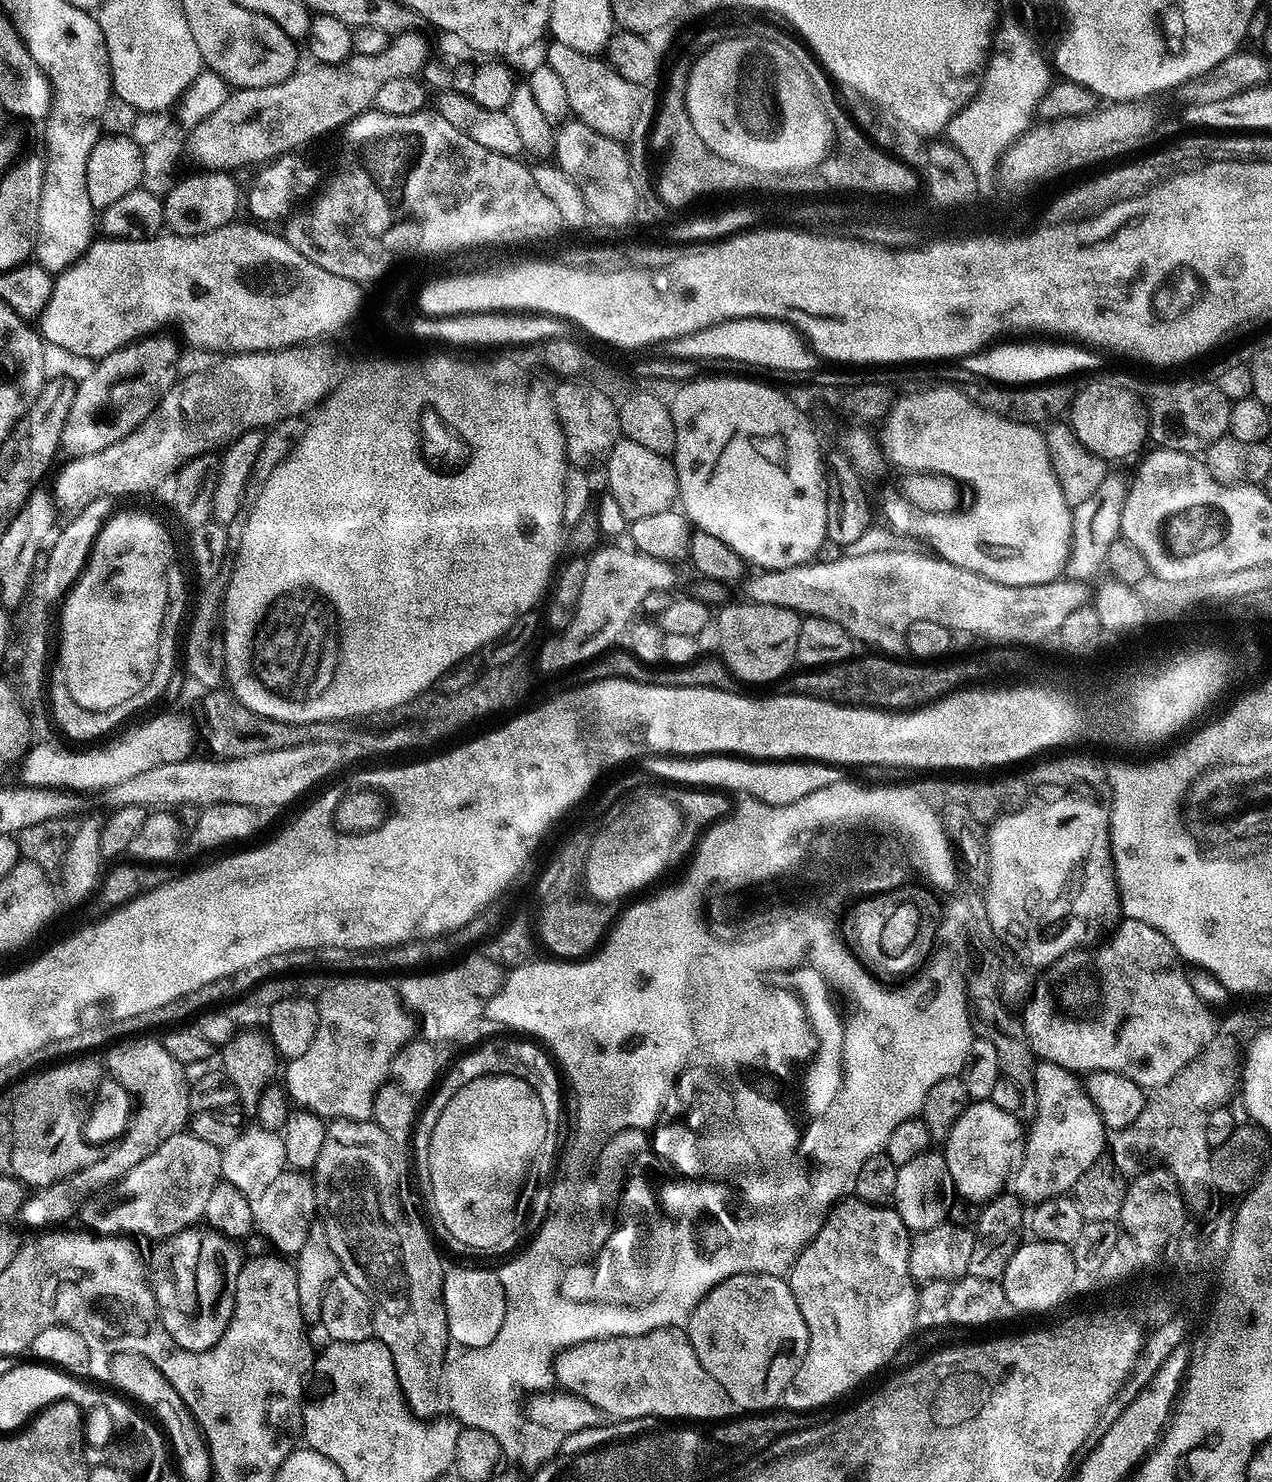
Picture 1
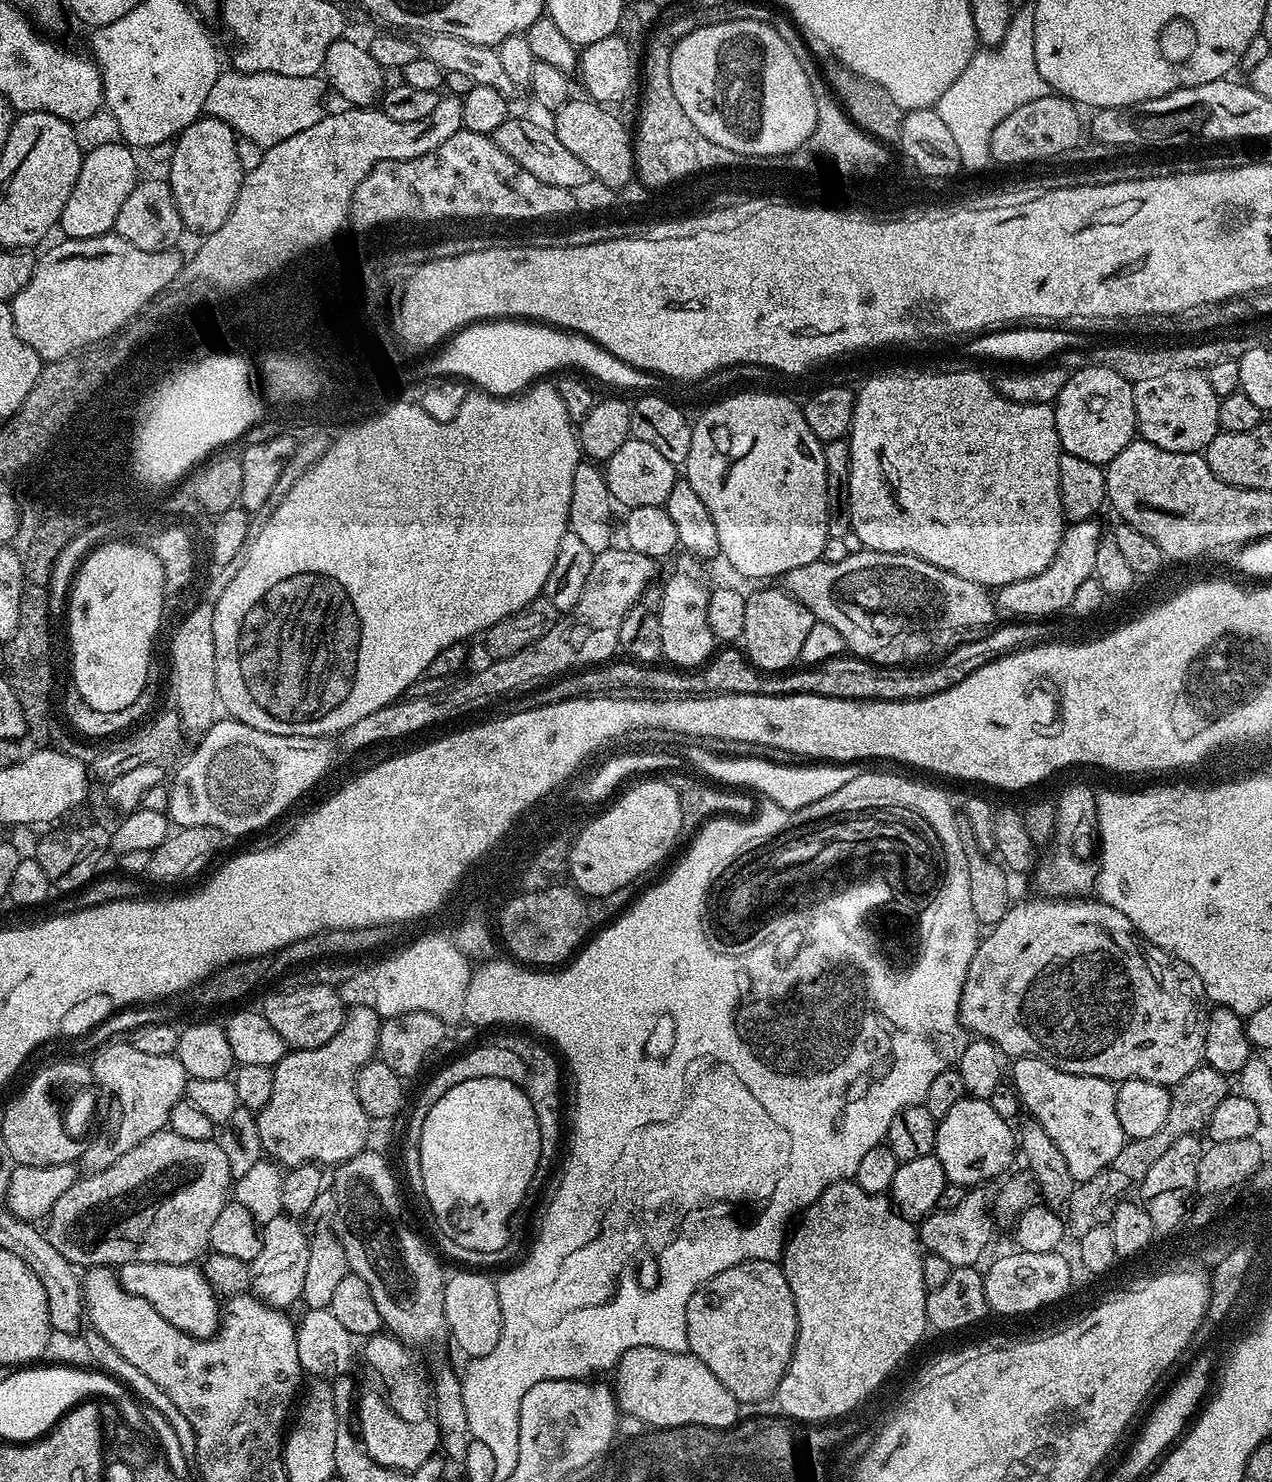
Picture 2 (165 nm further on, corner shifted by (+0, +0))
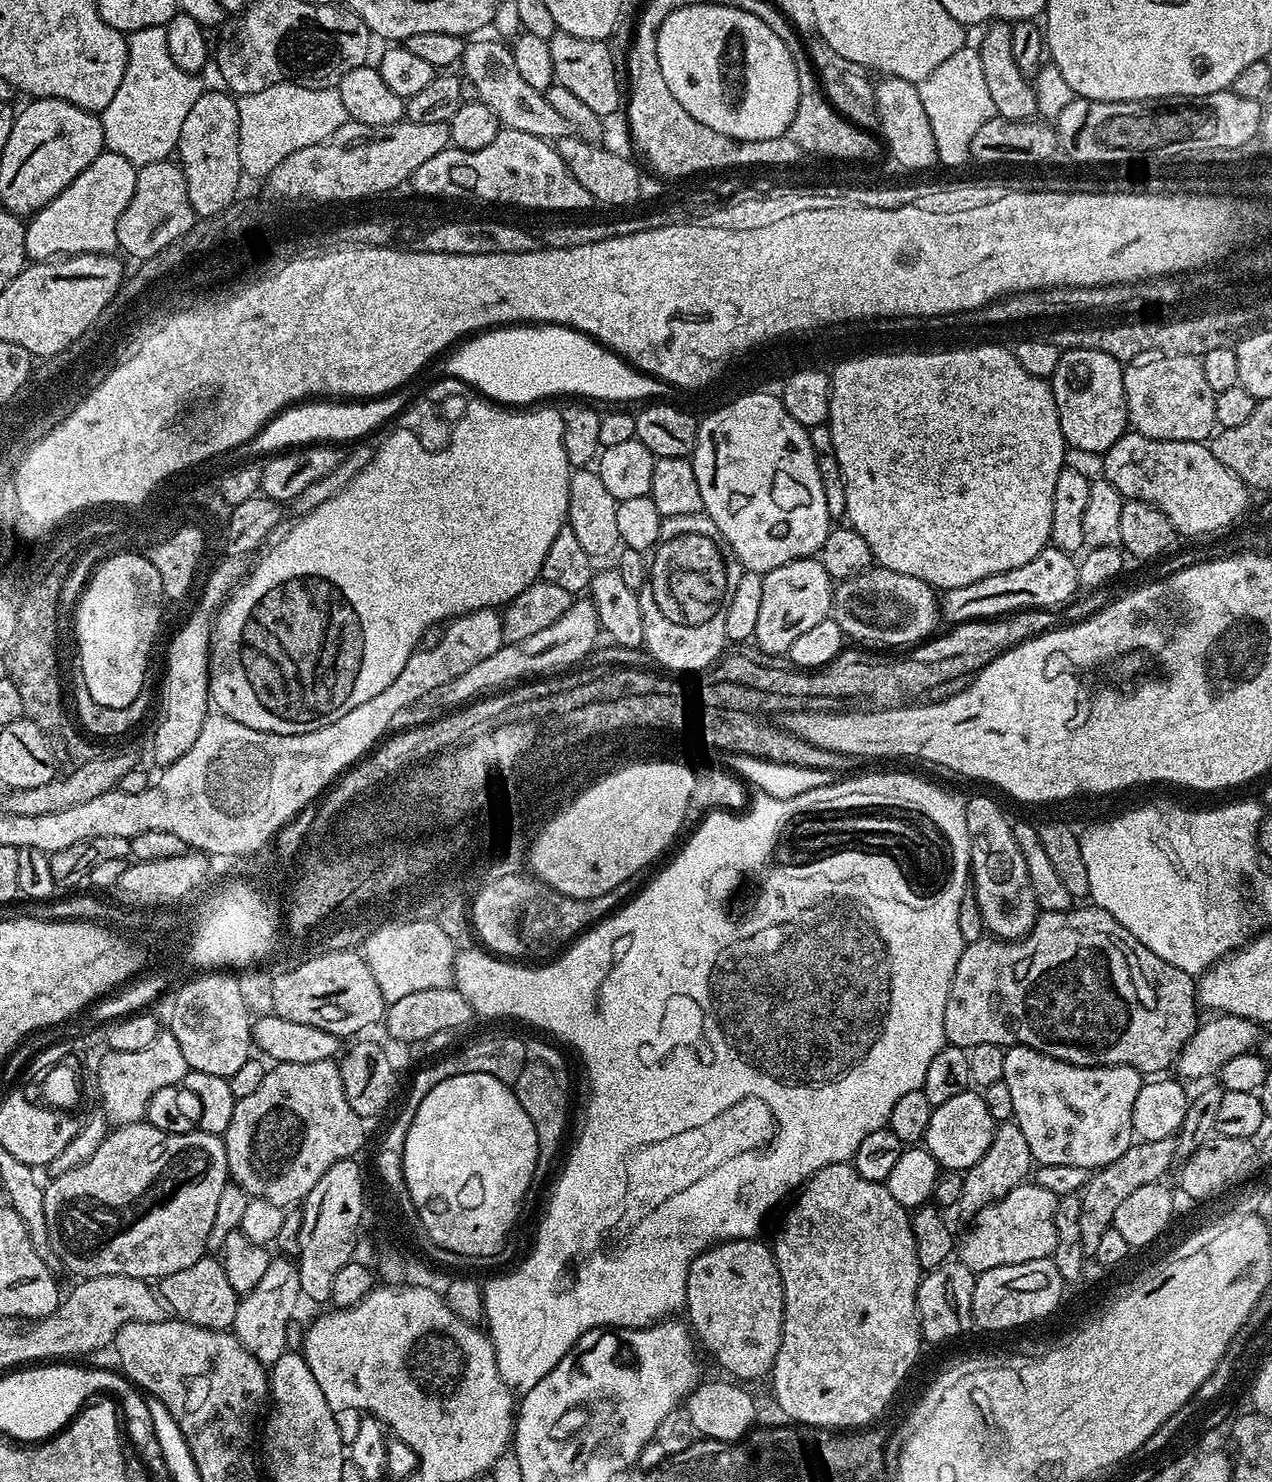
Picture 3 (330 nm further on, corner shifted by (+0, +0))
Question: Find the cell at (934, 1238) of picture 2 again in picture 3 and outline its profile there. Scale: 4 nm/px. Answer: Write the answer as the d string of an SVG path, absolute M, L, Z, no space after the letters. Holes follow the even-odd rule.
M1015 1122L997 1123L996 1133L990 1142L990 1150L982 1154L982 1158L973 1168L964 1172L962 1194L958 1198L955 1211L968 1216L967 1218L976 1217L987 1204L1001 1200L1003 1196L1010 1194L1010 1190L1025 1183L1033 1168L1034 1161L1030 1154L1030 1145L1026 1143L1026 1137L1022 1134L1020 1127Z

